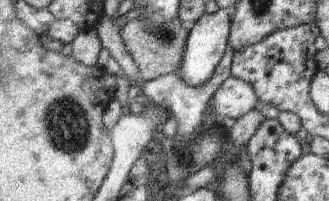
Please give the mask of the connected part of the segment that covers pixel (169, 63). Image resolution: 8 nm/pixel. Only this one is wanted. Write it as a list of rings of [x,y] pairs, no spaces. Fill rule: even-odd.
[[[181,18],[172,22],[163,22],[163,24],[135,19],[127,22],[122,30],[123,39],[144,81],[153,81],[166,75],[176,75],[182,71],[190,35],[191,30]]]

